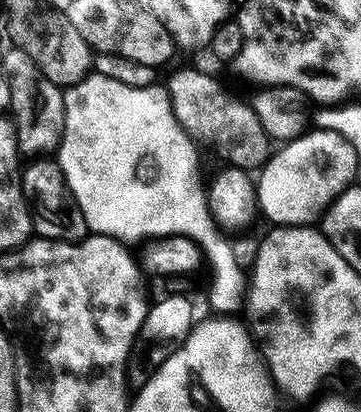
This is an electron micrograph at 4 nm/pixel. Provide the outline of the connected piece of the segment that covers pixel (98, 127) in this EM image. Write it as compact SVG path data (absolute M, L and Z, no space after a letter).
M88 74L64 91L63 101L65 122L57 159L88 229L94 235L111 236L124 242L151 242L167 236L189 237L203 249L206 261L211 262L215 271L215 280L219 284L211 288L211 304L219 311L216 313L233 313L235 303L238 300L240 303L245 296L245 272L234 261L231 240L223 237L224 229L217 226L211 215L205 184L199 181L200 149L177 122L166 87L159 82L144 88L125 86L125 82L113 82L113 78Z

